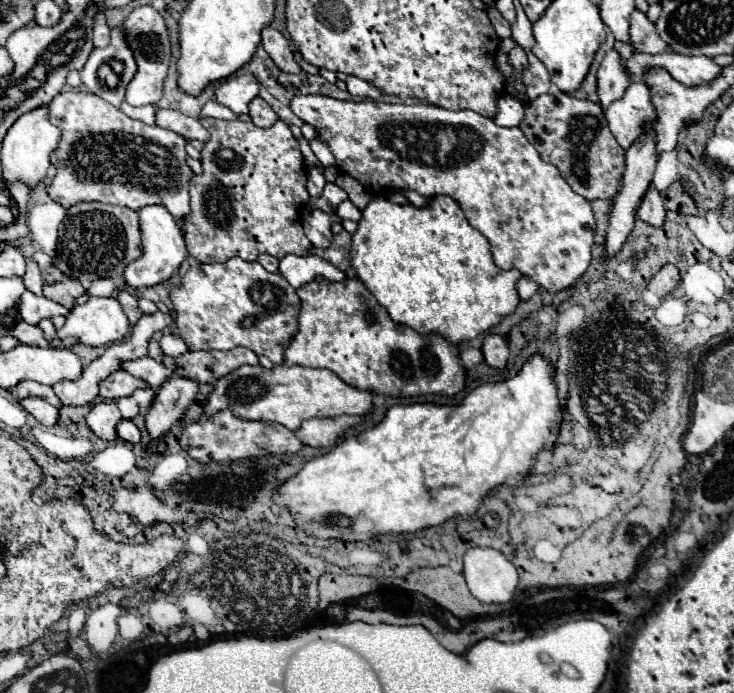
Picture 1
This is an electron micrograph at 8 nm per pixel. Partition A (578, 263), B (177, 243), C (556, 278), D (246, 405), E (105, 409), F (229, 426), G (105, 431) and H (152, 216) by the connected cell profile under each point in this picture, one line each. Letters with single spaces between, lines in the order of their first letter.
A C
B H
D
E G
F

